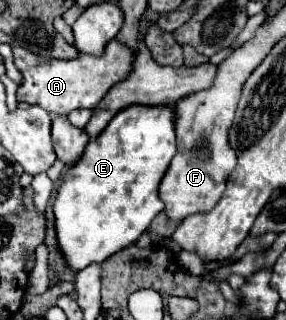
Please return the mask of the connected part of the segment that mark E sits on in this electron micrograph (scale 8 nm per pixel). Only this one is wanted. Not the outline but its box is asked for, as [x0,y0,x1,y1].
[54,105,176,271]

